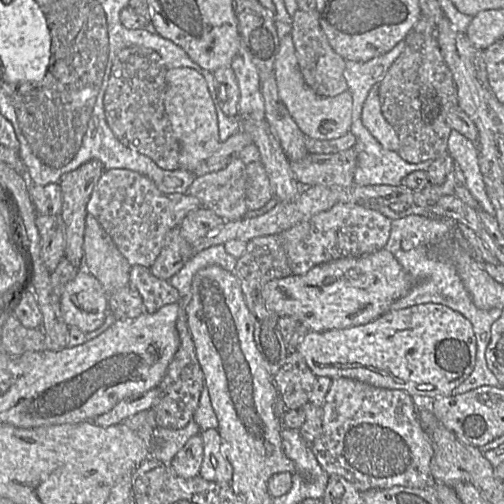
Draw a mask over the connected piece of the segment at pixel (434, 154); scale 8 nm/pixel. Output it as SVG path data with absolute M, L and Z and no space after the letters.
M409 34L400 56L393 62L383 79L379 82L379 98L385 119L398 134L400 146L397 153L405 161L419 164L448 155L448 139L452 128L447 123L447 115L457 107L458 98L453 75L447 66L436 35Z

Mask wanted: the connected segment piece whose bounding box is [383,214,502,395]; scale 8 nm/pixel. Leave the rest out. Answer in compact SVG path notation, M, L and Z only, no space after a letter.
M426 214L407 215L392 220L389 239L383 249L389 251L395 257L404 271L414 281L409 291L397 299L390 306L389 311L401 310L419 304L436 303L459 312L471 323L477 341L476 365L473 372L454 389L453 395L456 395L483 386L500 386L498 379L487 366L485 350L489 342L491 326L500 317L502 309L484 310L478 308L466 291L454 265L438 261L429 256L429 248L435 241L448 237L454 230L456 230L456 223L452 219Z

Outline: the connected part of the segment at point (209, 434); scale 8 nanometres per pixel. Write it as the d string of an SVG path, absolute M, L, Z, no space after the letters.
M218 429L201 431L203 461L199 475L209 481L231 482L233 466L221 452L221 436Z

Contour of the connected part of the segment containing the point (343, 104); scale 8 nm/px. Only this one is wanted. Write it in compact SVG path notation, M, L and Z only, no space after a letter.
M290 33L286 34L280 41L273 73L277 81L281 101L305 136L329 140L343 136L349 131L352 122L352 94L348 90L331 97L322 97L316 94L305 82L300 71L293 38Z

